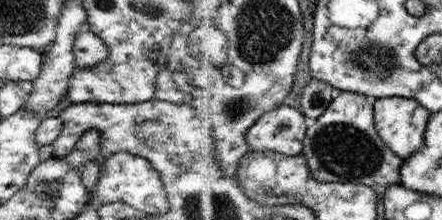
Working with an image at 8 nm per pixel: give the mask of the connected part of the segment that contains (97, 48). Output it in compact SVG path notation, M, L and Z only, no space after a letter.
M84 24L79 36L76 36L76 43L72 46L72 51L74 51L74 60L78 68L98 66L110 54L108 45L91 32L88 24Z

